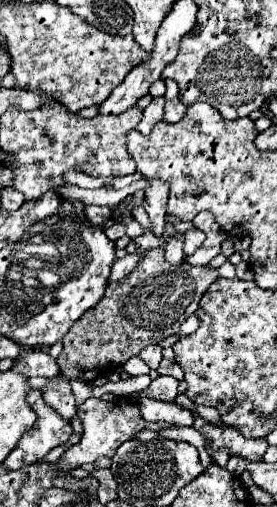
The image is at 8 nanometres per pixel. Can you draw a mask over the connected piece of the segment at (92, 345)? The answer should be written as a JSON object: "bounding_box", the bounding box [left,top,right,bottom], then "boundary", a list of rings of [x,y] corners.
{"bounding_box":[57,247,236,383],"boundary":[[[161,247],[149,249],[125,279],[109,283],[103,299],[73,323],[63,337],[63,351],[57,357],[61,373],[67,379],[89,383],[99,375],[119,371],[121,365],[139,355],[143,347],[175,335],[181,323],[195,311],[195,307],[199,307],[199,295],[203,295],[215,279],[236,277],[235,265],[231,261],[217,269],[209,265],[169,265],[163,259],[163,253]]]}

